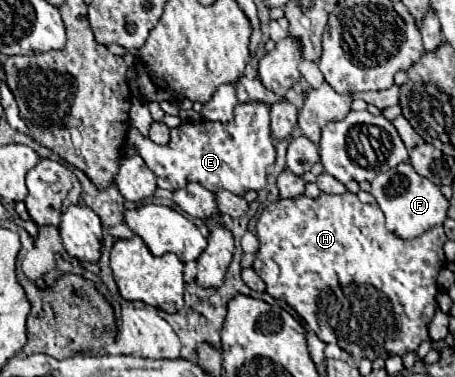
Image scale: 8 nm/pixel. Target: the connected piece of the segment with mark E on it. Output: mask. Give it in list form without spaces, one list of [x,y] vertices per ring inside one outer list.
[[[239,103],[235,107],[235,119],[229,123],[211,123],[211,121],[195,121],[195,123],[181,123],[177,129],[171,129],[169,145],[157,145],[149,137],[143,137],[135,127],[129,129],[129,143],[137,145],[143,161],[157,177],[157,187],[175,191],[183,189],[187,183],[195,181],[209,191],[217,193],[227,189],[235,195],[245,195],[251,189],[263,189],[267,185],[267,171],[275,163],[275,145],[269,133],[269,105],[265,103]]]

